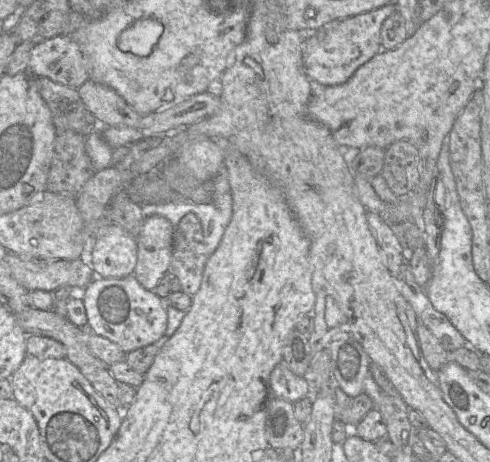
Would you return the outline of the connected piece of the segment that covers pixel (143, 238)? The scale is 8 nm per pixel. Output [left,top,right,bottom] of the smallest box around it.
[134,215,175,291]

